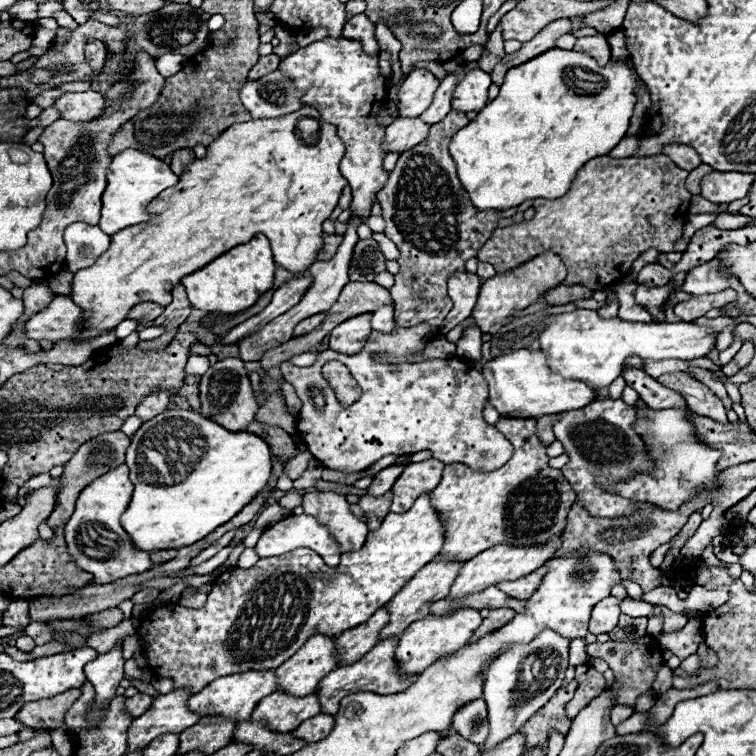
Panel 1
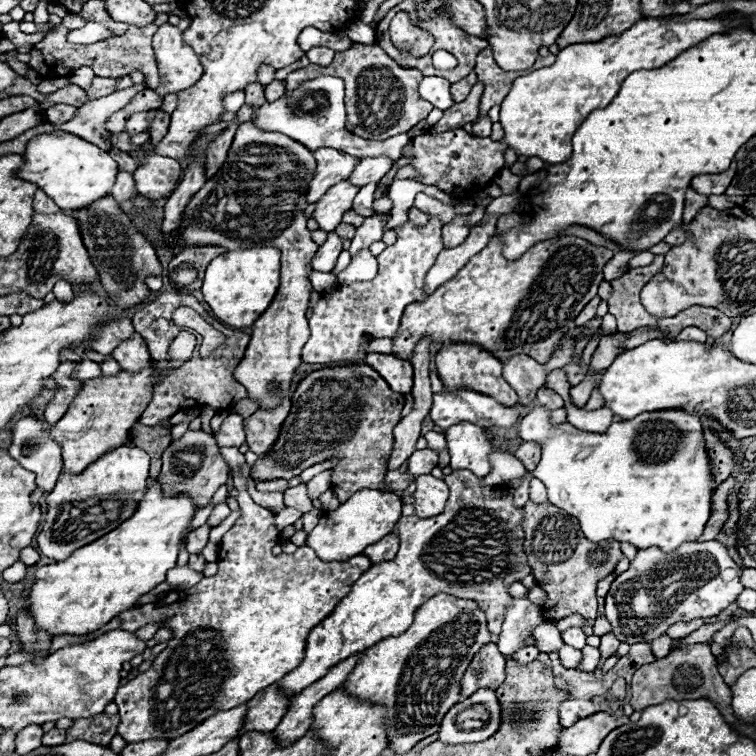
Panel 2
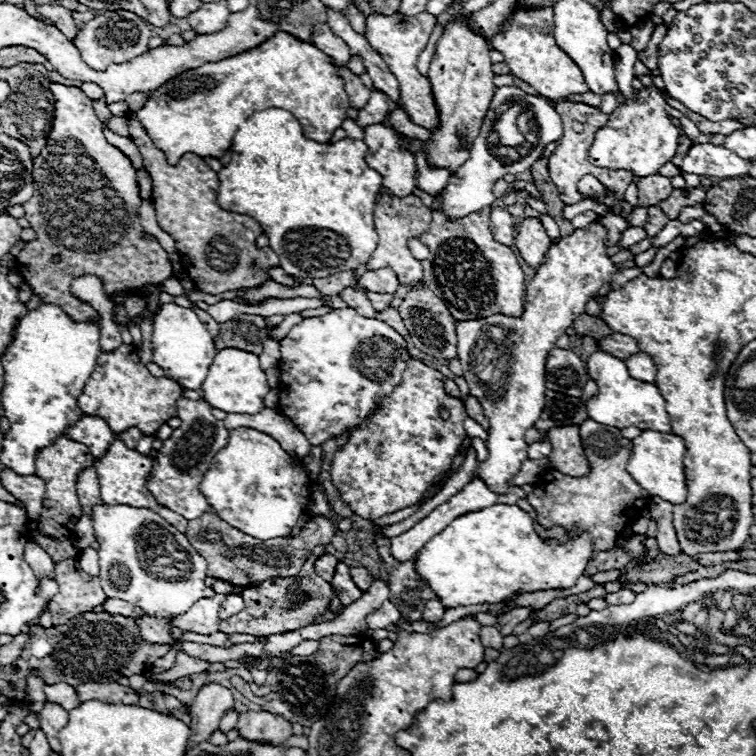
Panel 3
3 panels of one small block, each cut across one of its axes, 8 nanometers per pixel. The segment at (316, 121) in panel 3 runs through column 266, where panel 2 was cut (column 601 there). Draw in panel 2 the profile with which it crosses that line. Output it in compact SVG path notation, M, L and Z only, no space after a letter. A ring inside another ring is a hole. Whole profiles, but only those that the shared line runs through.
M736 14L732 20L730 18L710 18L710 20L694 18L694 20L686 20L686 22L682 20L682 16L678 16L678 22L666 22L666 24L662 22L662 18L642 18L632 28L624 30L622 34L606 36L600 42L570 44L558 52L558 58L552 66L534 70L532 74L520 76L514 80L512 90L500 104L500 124L504 128L502 142L506 142L510 148L514 148L522 156L528 156L528 158L538 156L546 164L560 164L560 162L568 160L572 154L570 140L572 140L572 134L578 130L580 122L584 122L584 118L592 110L608 106L608 102L612 102L612 98L618 94L620 82L624 82L624 78L628 74L632 74L634 70L640 70L640 68L644 68L644 70L660 68L660 66L668 64L672 58L680 56L690 46L696 46L698 42L702 42L714 34L728 34L732 28L746 26L746 24L748 24L748 18L744 14Z

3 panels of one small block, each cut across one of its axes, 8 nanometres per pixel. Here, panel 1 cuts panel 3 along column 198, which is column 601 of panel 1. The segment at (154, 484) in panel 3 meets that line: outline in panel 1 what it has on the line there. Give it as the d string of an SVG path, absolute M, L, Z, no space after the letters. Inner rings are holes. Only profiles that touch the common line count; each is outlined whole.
M596 400L586 408L564 412L554 422L554 436L570 456L570 462L562 468L562 474L592 516L620 518L630 514L636 504L628 498L604 492L600 484L616 484L622 478L652 470L644 442L634 432L632 418L636 418L634 406L626 406L622 400Z

